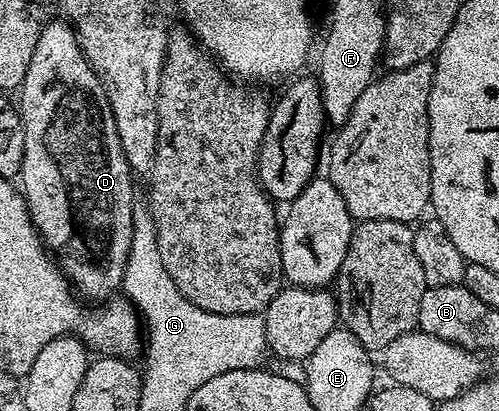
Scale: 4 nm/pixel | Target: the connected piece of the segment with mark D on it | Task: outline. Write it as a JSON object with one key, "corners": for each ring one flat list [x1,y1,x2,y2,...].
{"corners":[[58,19,53,21,52,24,44,23,40,27,37,50,33,50,33,58,29,58,25,78,17,92,17,95,19,95,17,111,25,126,25,162,21,166,18,179,23,180,23,184,21,183,23,199,27,201,31,221,42,236,48,253,57,261,63,275,67,277,73,285,74,291,80,297,86,298,88,296,91,299,88,301,99,302,104,298,114,297,122,289,125,262,129,258,131,239,133,238,133,206,137,202,137,196,135,196,131,186,132,170,127,164,125,150,121,150,121,138,117,138,117,126,113,122,113,110,109,106,107,91,103,89,103,83,99,80,97,73,91,69,91,63,85,58,74,28,67,23,66,19]]}

